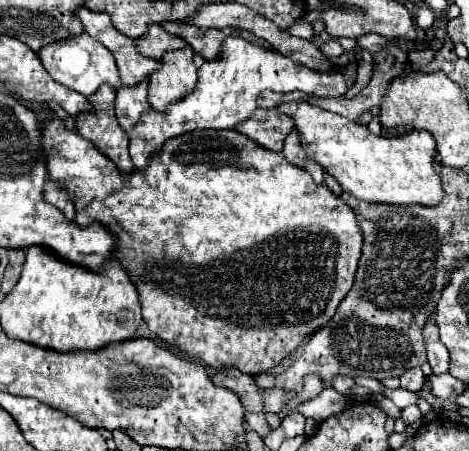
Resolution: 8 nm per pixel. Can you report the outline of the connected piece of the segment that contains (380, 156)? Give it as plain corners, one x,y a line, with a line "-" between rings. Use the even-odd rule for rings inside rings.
282,102
278,112
294,120
306,154
316,160
354,198
386,204
436,206
442,182
434,172
434,138
426,130
406,130
396,136
372,134
366,126
308,102

